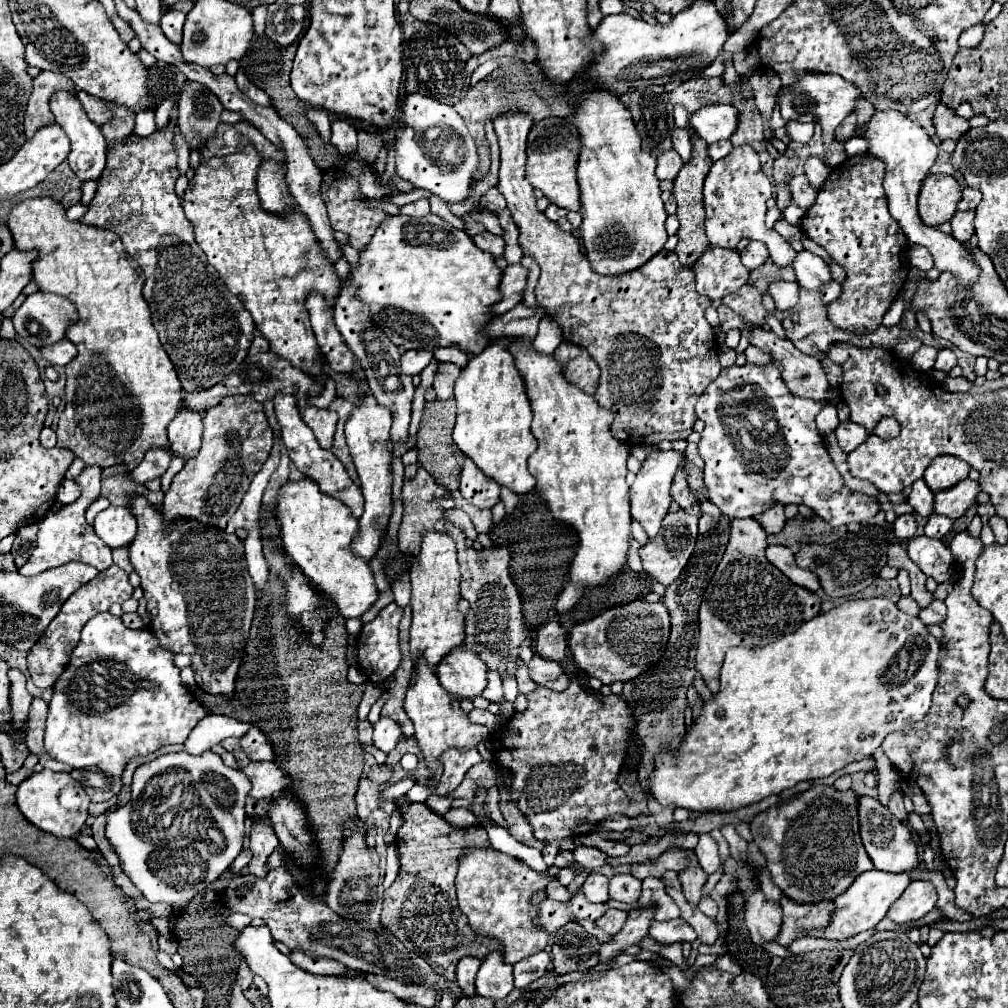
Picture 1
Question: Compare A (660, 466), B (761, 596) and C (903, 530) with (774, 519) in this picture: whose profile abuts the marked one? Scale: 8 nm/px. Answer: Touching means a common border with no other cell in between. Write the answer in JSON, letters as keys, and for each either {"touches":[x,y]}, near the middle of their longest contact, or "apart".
{"A":"apart","B":{"touches":[761,526]},"C":"apart"}

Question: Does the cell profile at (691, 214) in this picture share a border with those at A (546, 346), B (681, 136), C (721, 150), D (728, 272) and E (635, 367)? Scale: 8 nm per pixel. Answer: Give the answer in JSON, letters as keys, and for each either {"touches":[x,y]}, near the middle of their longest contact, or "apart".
{"A":"apart","B":{"touches":[691,150]},"C":{"touches":[709,154]},"D":{"touches":[701,256]},"E":{"touches":[680,262]}}

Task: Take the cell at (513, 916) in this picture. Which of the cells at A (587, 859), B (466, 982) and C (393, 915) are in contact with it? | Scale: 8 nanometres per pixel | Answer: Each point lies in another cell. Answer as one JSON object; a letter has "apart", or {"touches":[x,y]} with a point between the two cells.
{"A":"apart","B":"apart","C":{"touches":[457,900]}}

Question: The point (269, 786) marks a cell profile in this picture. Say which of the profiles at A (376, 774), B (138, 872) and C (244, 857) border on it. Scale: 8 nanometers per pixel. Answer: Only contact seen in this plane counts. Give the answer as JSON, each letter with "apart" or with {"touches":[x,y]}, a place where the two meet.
{"A":"apart","B":{"touches":[249,779]},"C":"apart"}

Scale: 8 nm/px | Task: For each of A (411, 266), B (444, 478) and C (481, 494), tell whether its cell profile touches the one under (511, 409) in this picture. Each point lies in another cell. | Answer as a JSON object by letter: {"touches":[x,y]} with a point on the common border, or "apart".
{"A":{"touches":[480,351]},"B":{"touches":[453,428]},"C":{"touches":[482,470]}}

